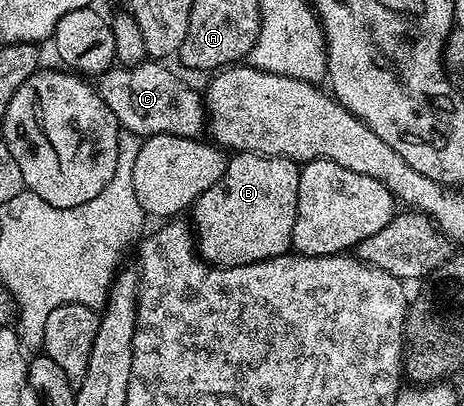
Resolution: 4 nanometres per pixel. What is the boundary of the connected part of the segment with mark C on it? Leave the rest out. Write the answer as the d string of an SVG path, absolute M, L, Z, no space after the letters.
M142 59L139 65L126 65L123 69L111 67L97 78L96 88L99 95L108 103L112 115L116 115L119 126L127 133L135 133L140 139L154 135L176 135L201 138L208 125L206 102L203 94L190 85L185 85L172 70L169 64L158 59Z

